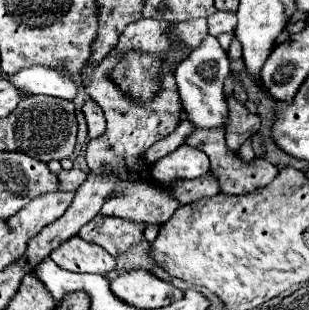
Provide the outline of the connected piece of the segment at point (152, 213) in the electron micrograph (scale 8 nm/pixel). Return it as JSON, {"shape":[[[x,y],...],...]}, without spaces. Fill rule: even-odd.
{"shape":[[[124,181],[116,185],[112,197],[106,199],[100,213],[162,225],[174,215],[178,207],[180,201],[174,199],[166,187],[158,187],[142,181],[138,183]]]}

